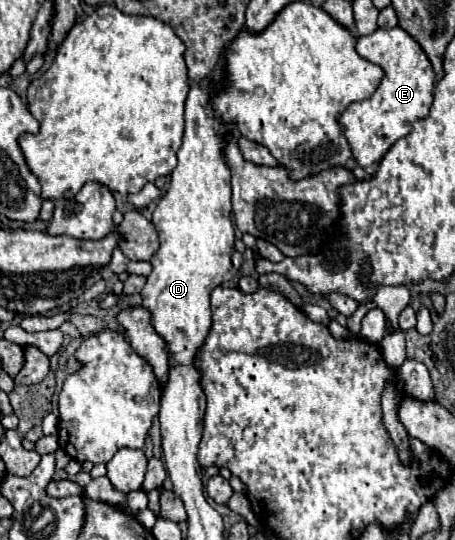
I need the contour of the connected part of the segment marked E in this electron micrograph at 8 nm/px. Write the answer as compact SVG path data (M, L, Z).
M400 26L390 30L378 28L368 36L360 36L356 40L356 52L364 60L384 70L384 78L378 90L368 100L350 104L346 112L340 116L340 126L350 144L352 158L358 162L358 166L370 168L388 152L388 148L396 140L412 132L414 122L428 116L436 76L420 44L412 40L412 36L404 32Z

